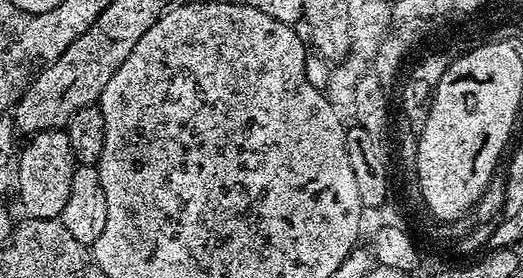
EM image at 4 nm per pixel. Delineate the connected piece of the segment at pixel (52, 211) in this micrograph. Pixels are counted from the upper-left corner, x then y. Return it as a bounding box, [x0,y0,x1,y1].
[16,129,77,220]

